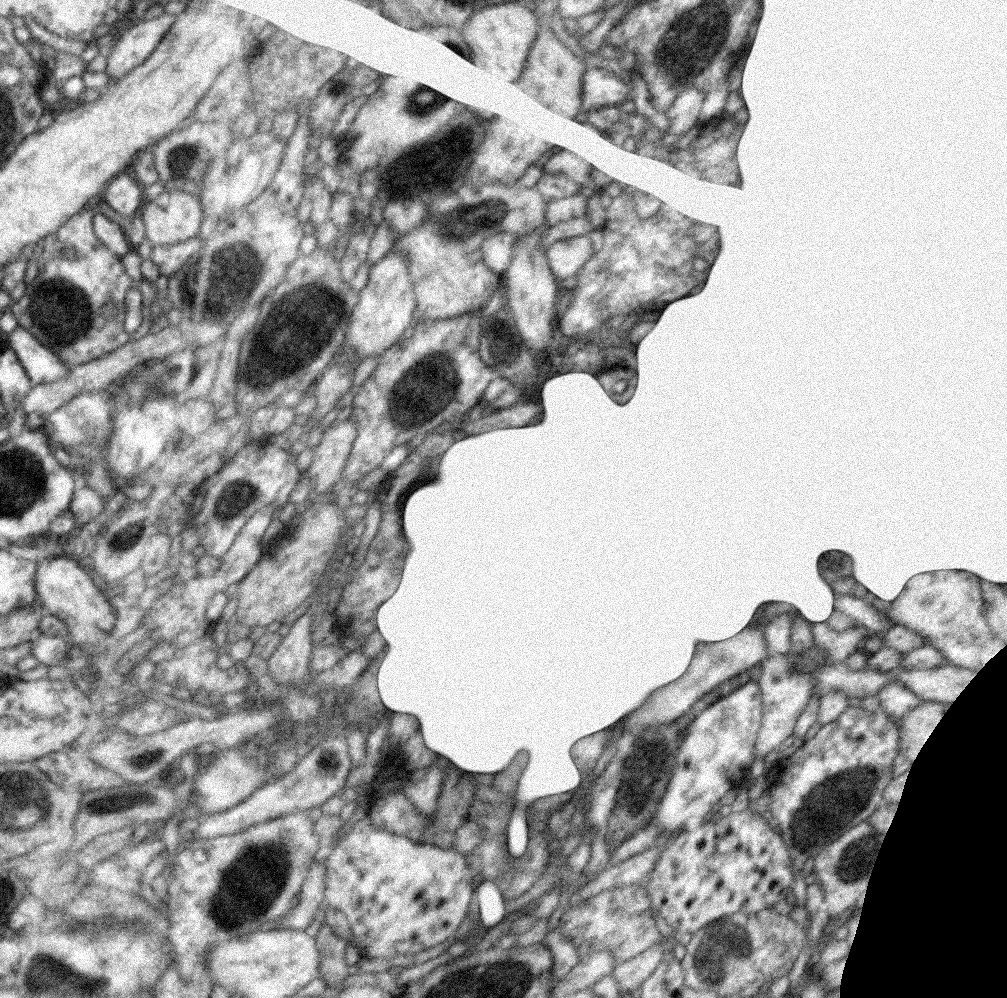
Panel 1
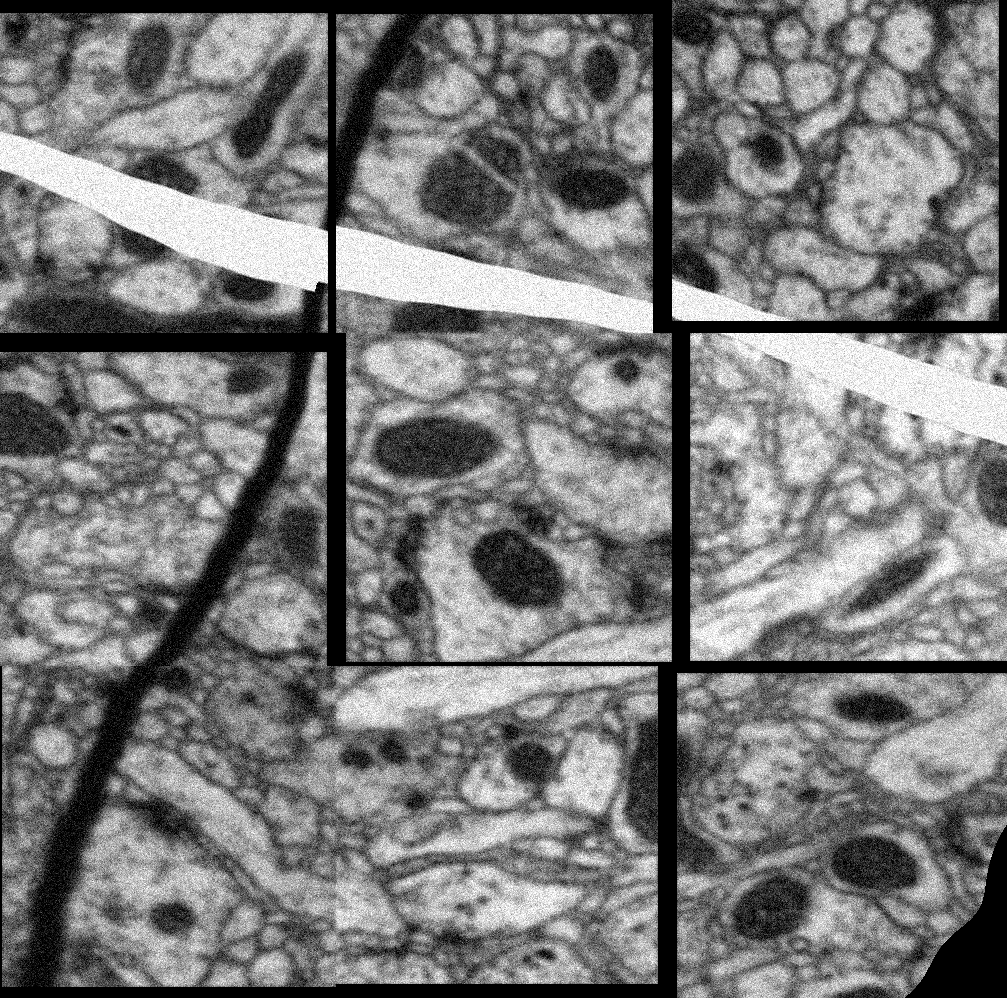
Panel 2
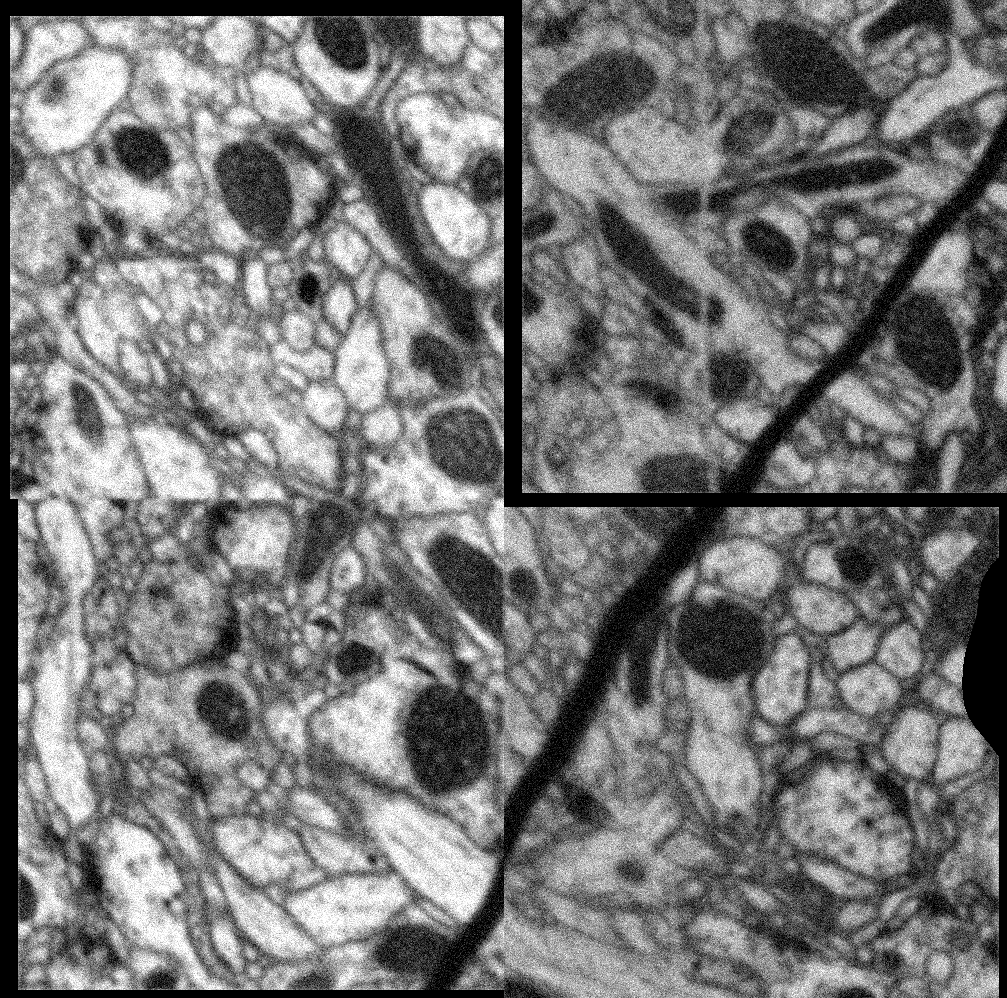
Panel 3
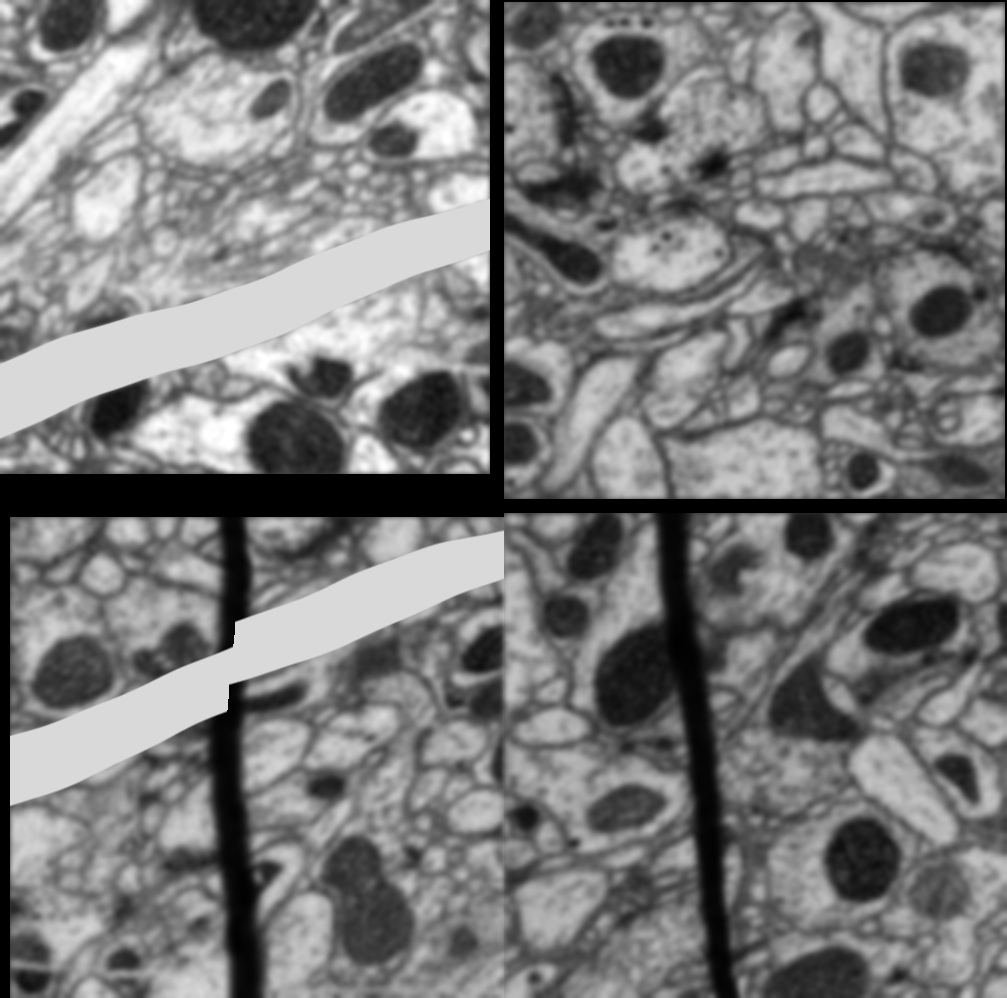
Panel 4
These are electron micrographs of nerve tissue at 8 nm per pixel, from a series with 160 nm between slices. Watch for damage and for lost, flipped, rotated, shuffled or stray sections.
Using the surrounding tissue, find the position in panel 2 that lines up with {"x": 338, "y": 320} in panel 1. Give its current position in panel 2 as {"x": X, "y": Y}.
{"x": 426, "y": 333}

